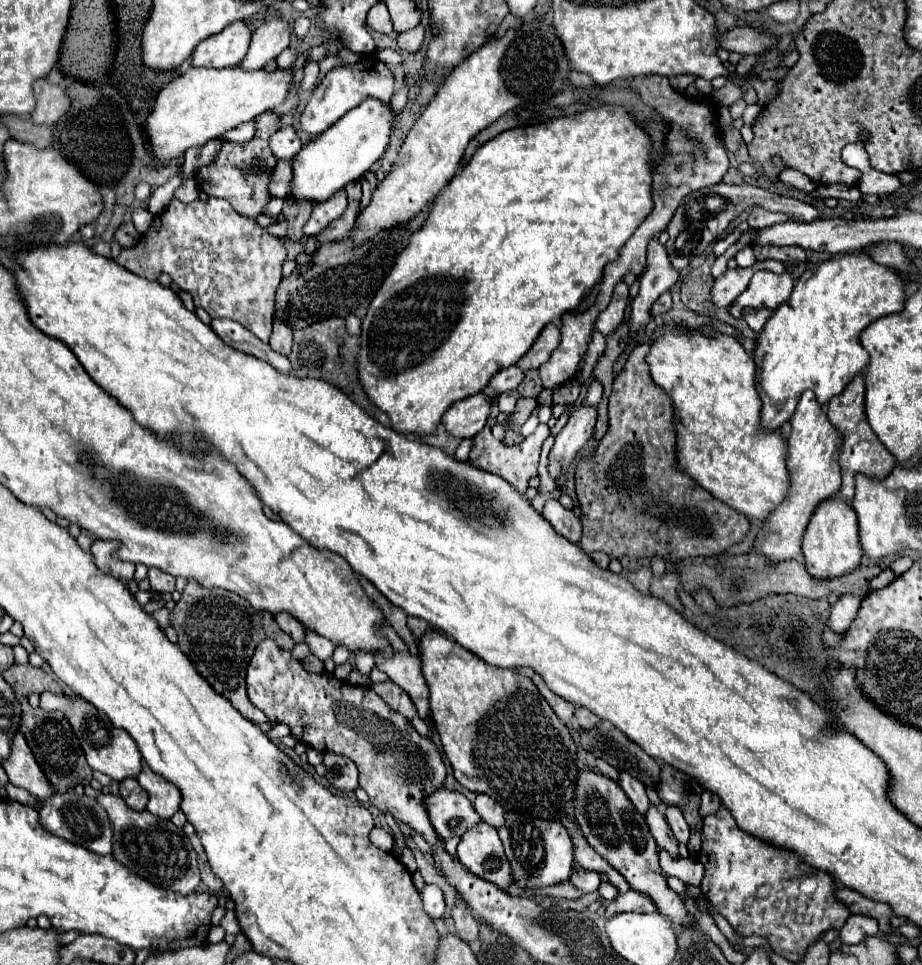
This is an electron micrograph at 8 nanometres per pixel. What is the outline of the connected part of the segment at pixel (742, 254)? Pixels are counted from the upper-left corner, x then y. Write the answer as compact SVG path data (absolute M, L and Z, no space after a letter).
M742 248L742 250L738 250L734 258L736 260L737 266L743 268L752 266L752 264L756 262L756 258L754 258L754 254L752 254L752 248Z

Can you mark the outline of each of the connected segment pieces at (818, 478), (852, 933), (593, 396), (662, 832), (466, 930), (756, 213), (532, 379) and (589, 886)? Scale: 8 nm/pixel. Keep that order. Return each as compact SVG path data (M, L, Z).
M812 390L804 392L792 416L792 434L788 438L788 470L792 488L786 500L768 516L754 542L754 548L766 554L772 562L790 560L800 554L802 536L814 510L820 506L820 502L836 498L840 492L840 448L842 436L828 420L824 406L820 406Z
M852 914L844 928L840 930L840 940L842 942L848 942L848 944L858 944L860 940L868 938L868 936L878 936L880 934L880 928L876 924L876 920L868 918L868 916L858 916L858 914Z
M594 380L594 382L590 384L590 388L588 388L588 394L586 394L586 398L584 398L584 404L586 404L586 406L596 406L596 404L600 402L600 398L602 398L602 386L598 384L598 380Z
M650 804L650 808L646 810L646 822L648 822L648 828L658 844L658 848L664 848L668 850L670 854L678 854L678 844L676 844L676 838L672 836L672 830L668 828L668 822L664 818L664 814L658 810L656 804Z
M456 904L452 908L452 918L454 918L454 924L456 924L456 934L464 942L472 942L472 940L478 938L480 924L478 924L478 920L470 914L470 910L464 904Z
M760 206L752 208L750 216L748 216L748 226L754 228L754 230L762 230L762 228L770 228L774 224L780 224L780 222L786 222L788 216L786 214L780 214L780 212L770 212L770 210L764 210Z
M532 370L532 372L526 374L522 384L518 386L518 394L536 398L540 392L542 392L542 382L540 382L540 376L538 376L538 370Z
M574 868L574 870L572 870L572 876L568 878L568 882L570 882L574 888L582 890L582 892L596 892L596 888L598 888L601 880L598 872L588 872L588 870L584 870L584 868Z

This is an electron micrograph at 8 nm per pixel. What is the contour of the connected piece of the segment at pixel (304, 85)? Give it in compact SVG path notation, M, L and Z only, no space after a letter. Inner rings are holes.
M308 62L306 68L304 68L304 78L302 78L302 82L300 82L298 94L304 94L304 92L314 90L316 80L318 80L318 62Z

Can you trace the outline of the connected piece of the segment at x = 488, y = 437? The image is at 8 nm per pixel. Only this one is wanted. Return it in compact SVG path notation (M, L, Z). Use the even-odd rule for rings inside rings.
M540 424L536 428L534 434L526 436L520 444L514 444L514 446L506 446L504 442L496 440L490 432L490 428L486 426L482 432L478 432L474 436L474 446L472 446L472 452L470 452L470 464L476 464L476 468L484 468L486 472L492 472L492 474L498 474L500 478L508 480L508 484L512 484L520 494L526 494L526 488L528 488L528 480L532 476L536 476L536 470L538 470L538 458L540 458L540 446L542 442L548 438L550 430L546 424Z

